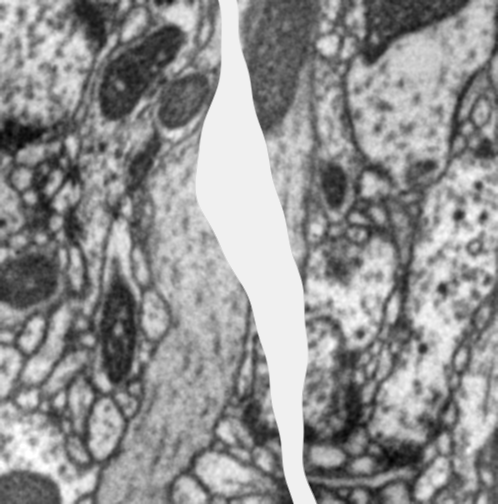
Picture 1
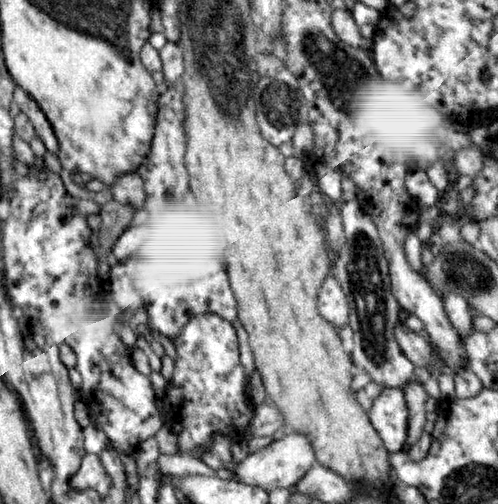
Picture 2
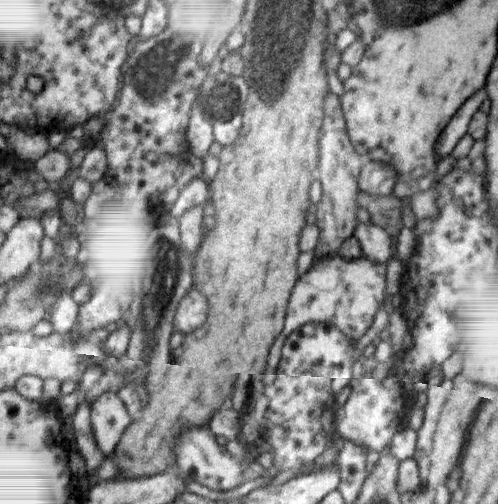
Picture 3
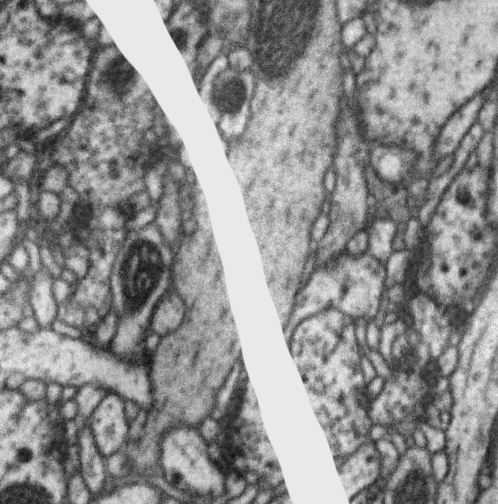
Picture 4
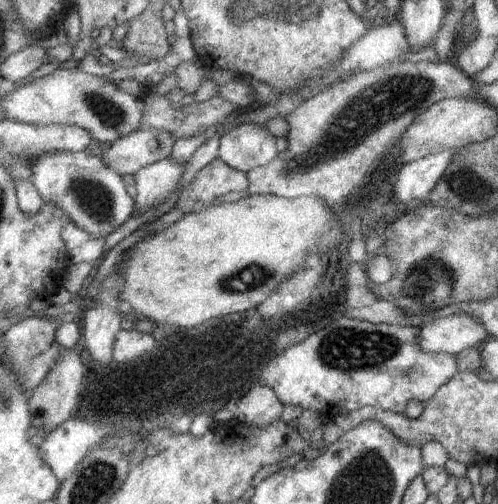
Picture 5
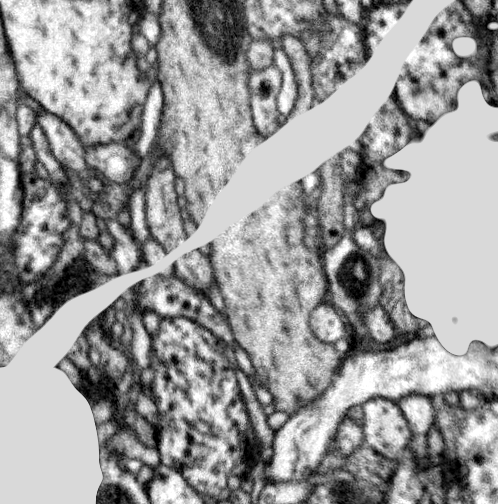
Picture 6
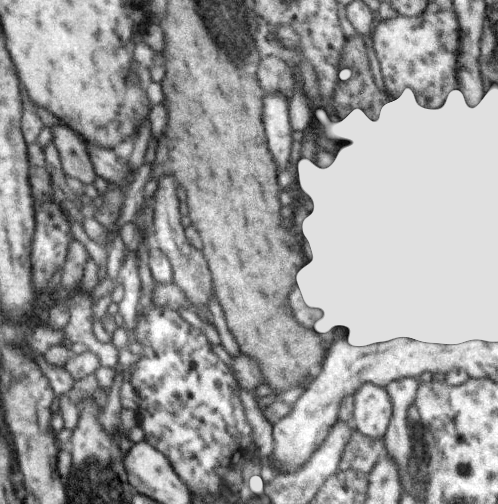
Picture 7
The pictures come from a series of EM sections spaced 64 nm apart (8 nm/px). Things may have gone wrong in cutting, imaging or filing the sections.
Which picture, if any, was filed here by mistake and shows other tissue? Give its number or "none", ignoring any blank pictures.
5

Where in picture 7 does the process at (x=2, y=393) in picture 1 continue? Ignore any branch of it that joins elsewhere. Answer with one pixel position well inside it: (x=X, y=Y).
(x=486, y=352)

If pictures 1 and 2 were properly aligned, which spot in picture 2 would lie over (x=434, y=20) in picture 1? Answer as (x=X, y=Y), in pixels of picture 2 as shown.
(x=68, y=30)

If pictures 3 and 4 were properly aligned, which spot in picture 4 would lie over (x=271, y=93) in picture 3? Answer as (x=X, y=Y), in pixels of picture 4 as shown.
(x=278, y=82)

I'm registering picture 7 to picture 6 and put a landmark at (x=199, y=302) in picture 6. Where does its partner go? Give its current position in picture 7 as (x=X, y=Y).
(x=196, y=299)

